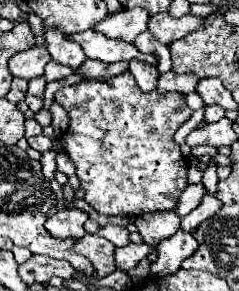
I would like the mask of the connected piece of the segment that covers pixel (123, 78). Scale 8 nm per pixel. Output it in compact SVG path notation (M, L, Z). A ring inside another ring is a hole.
M129 72L111 78L109 82L79 82L65 86L55 94L69 114L69 128L61 136L65 154L75 164L75 174L85 190L85 202L91 204L103 216L141 216L157 210L175 210L181 192L187 188L187 162L179 150L179 144L173 140L173 134L181 124L191 118L191 108L185 102L183 94L161 94L141 92L137 82Z

